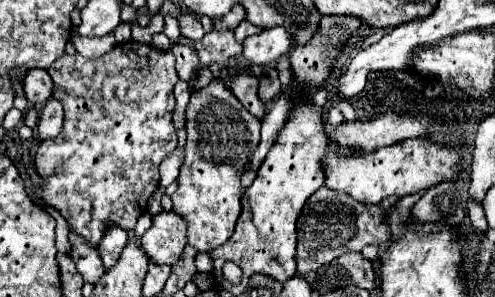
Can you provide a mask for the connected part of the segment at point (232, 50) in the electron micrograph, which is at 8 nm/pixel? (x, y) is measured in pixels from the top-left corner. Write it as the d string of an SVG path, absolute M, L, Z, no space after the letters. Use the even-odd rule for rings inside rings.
M212 30L212 32L204 34L202 40L192 42L192 48L198 52L202 66L222 64L228 58L242 54L242 44L234 38L232 30L224 30L224 32Z

